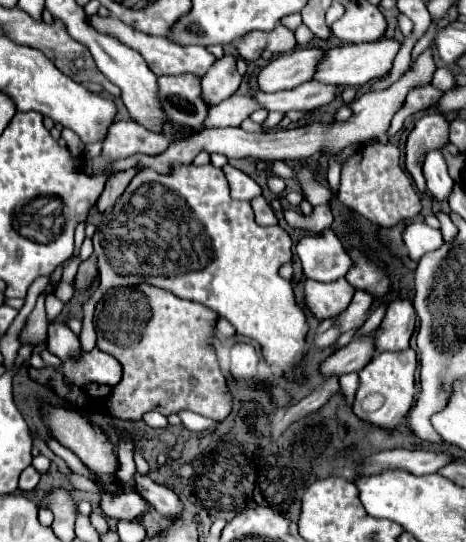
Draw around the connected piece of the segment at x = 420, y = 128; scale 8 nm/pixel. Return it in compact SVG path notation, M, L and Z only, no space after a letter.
M427 114L417 120L415 128L407 136L405 142L405 168L409 176L413 178L419 192L425 192L425 180L423 180L423 156L431 148L441 148L447 144L449 134L449 122L439 114Z

